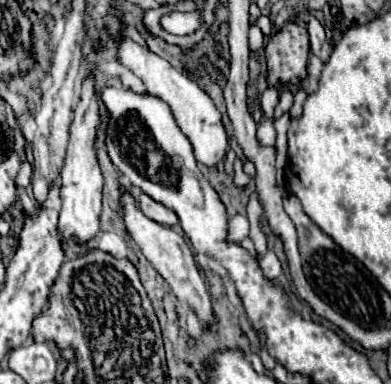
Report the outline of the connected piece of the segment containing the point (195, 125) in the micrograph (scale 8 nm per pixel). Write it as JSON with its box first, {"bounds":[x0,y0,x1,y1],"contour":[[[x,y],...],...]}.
{"bounds":[118,26,228,168],"contour":[[[122,26],[120,40],[118,40],[118,62],[124,64],[128,70],[132,70],[146,84],[150,94],[160,96],[162,100],[168,102],[180,130],[188,136],[188,140],[194,146],[194,156],[198,164],[212,168],[224,160],[228,150],[228,134],[222,124],[222,114],[214,106],[212,98],[194,80],[190,80],[186,74],[174,68],[168,60],[154,54],[146,44],[138,44],[136,40],[132,40],[126,26]]]}

